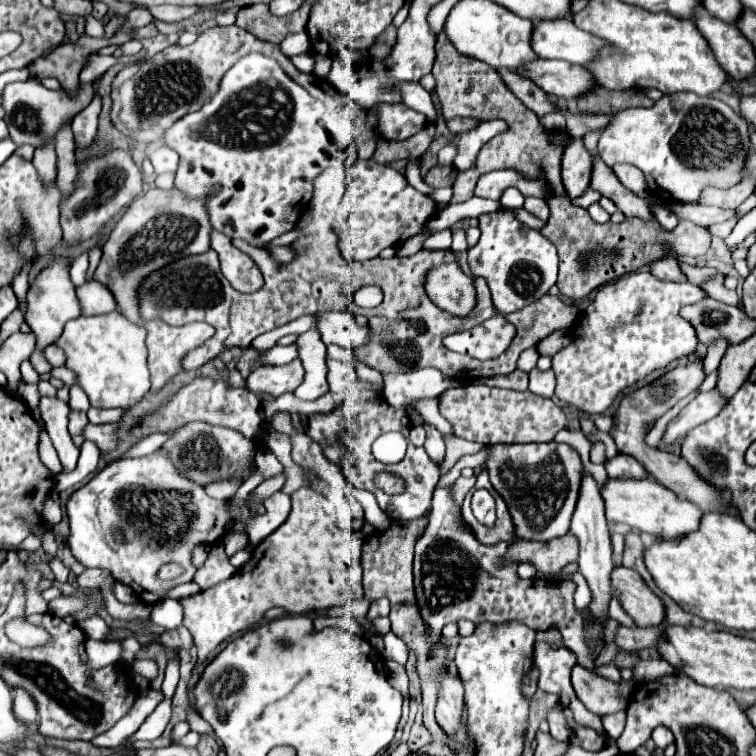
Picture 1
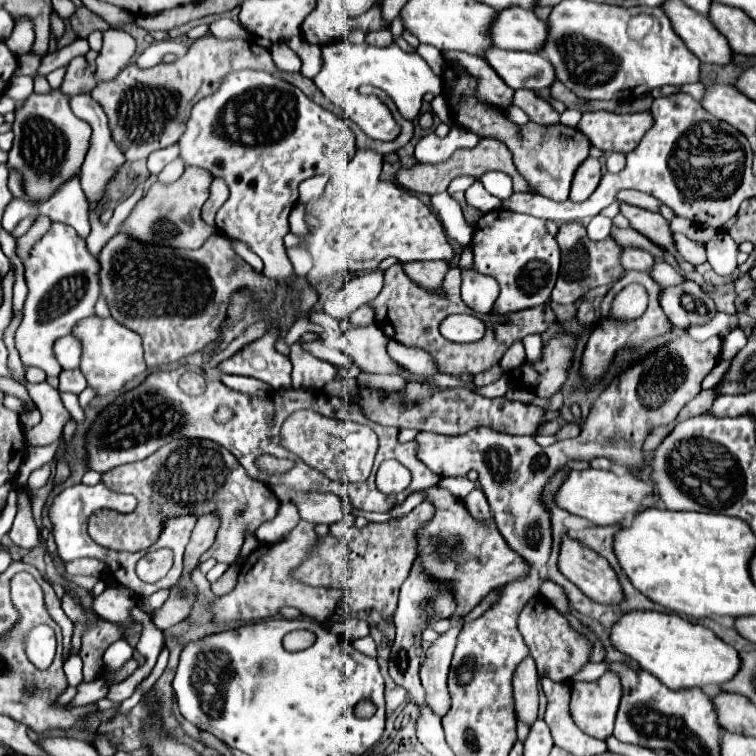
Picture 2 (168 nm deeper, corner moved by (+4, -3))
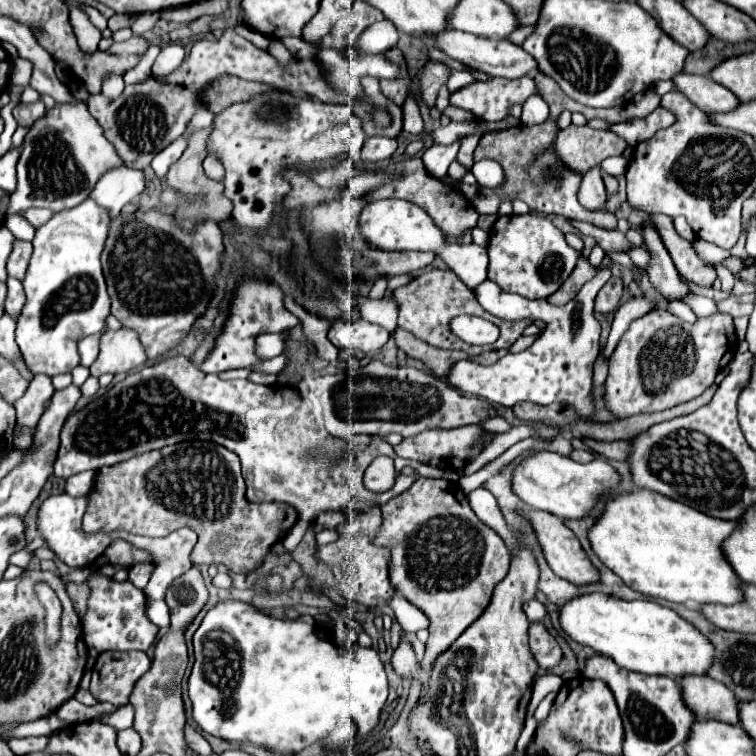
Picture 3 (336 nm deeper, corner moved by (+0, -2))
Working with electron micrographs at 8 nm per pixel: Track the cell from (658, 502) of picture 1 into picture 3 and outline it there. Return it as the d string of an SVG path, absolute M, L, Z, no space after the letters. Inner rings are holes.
M542 450L542 452L534 452L526 456L516 466L512 488L532 510L546 510L560 518L564 516L564 518L578 520L578 518L588 516L598 506L598 502L606 494L606 488L614 488L620 482L622 482L622 476L606 460L594 460L590 464L580 464L556 452Z

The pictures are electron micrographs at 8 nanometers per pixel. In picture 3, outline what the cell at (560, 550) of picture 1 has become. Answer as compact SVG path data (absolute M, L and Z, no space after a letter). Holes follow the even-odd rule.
M416 478L412 488L398 498L392 498L392 502L382 508L382 516L384 524L376 536L376 544L388 546L392 552L392 584L404 594L406 600L416 604L430 618L430 638L426 642L422 668L432 672L436 658L446 652L488 606L494 586L508 574L510 554L504 540L492 528L480 522L460 486L450 480Z

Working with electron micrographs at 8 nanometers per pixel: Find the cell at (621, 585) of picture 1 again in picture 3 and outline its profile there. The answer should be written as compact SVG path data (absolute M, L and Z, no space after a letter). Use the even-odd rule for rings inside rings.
M528 510L528 518L532 520L532 526L536 530L538 542L546 554L546 560L550 564L550 568L554 570L556 576L576 584L576 586L586 586L586 584L598 584L600 582L600 572L598 568L592 564L592 560L588 558L588 554L584 552L580 540L576 538L576 534L554 514L548 512L538 512L538 510Z

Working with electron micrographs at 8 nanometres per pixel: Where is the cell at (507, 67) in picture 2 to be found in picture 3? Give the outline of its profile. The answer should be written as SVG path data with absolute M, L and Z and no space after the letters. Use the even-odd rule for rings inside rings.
M450 30L448 34L440 34L440 38L432 38L430 44L434 44L436 48L444 50L448 56L456 58L458 62L482 70L488 76L496 76L496 78L508 78L508 80L516 80L522 76L528 76L530 72L538 70L536 60L524 52L520 46L516 46L510 40L498 40L498 38L482 38L482 36L474 36L474 34L466 34L460 30Z

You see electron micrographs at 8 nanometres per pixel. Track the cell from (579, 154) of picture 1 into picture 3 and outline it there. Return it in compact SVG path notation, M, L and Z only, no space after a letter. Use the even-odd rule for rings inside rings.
M596 166L582 178L578 190L578 202L588 210L598 210L600 206L604 206L604 200L606 200L606 188L602 180L602 170L600 166Z

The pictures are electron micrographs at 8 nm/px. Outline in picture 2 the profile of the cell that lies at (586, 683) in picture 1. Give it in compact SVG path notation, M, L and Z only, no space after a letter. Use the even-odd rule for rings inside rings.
M612 673L592 683L574 683L570 691L570 715L584 733L606 741L614 729L620 695L620 679Z

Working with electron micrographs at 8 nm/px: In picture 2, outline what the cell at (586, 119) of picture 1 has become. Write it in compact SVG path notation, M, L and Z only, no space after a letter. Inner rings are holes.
M608 111L584 113L578 129L592 141L594 147L612 153L612 151L632 151L644 133L652 127L654 119L650 111L618 115Z

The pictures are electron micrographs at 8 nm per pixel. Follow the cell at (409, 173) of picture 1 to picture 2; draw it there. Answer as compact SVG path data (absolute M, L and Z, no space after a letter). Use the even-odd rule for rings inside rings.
M440 193L430 197L434 209L440 213L442 217L442 225L446 229L446 233L456 239L460 245L470 245L472 243L472 231L474 227L466 223L460 205L448 195L448 193Z

